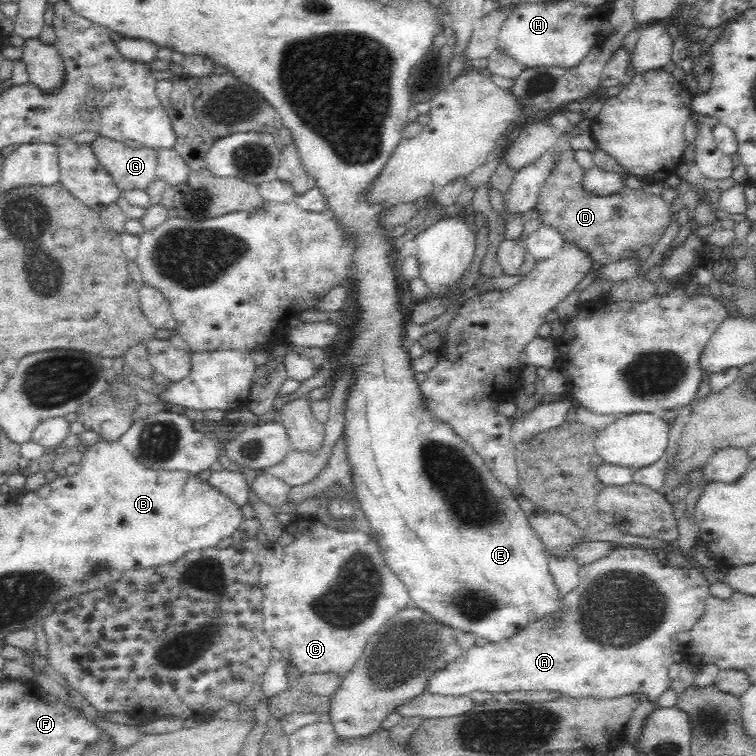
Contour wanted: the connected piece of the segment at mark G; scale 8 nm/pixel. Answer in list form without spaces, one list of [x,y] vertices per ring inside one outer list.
[[[102,136],[91,143],[96,157],[112,173],[114,181],[123,191],[146,189],[157,180],[158,149]]]

